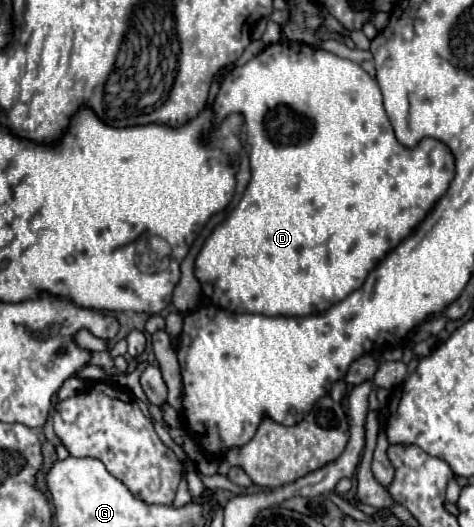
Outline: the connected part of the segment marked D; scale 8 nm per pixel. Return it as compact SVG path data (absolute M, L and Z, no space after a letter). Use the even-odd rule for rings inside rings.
M289 41L289 43L275 43L267 45L259 55L255 55L251 61L247 61L241 67L235 67L229 71L229 75L223 79L221 89L212 104L213 124L218 127L227 115L241 113L245 119L247 129L247 143L251 145L251 181L239 201L239 205L233 209L233 213L215 227L215 231L205 241L201 253L195 261L195 277L201 283L203 295L217 307L233 313L261 313L261 315L285 315L285 317L303 317L313 313L323 313L331 305L345 299L351 291L359 289L367 277L367 273L385 257L393 247L397 247L407 235L415 231L415 227L425 219L425 215L431 211L431 207L445 195L453 173L453 155L449 149L435 139L423 139L415 149L403 147L393 133L393 127L387 119L387 113L383 109L383 95L375 79L371 79L361 65L355 65L349 59L341 59L333 53L327 53L319 47Z

